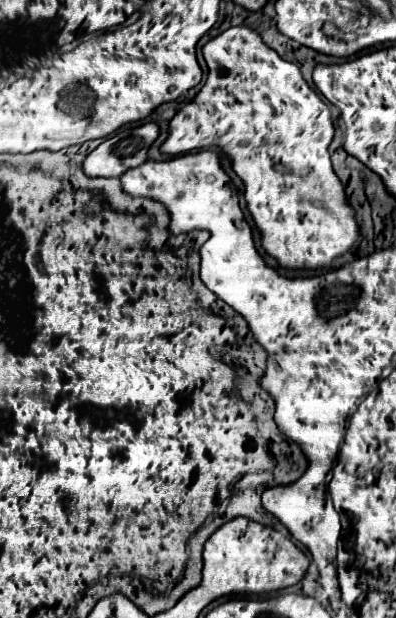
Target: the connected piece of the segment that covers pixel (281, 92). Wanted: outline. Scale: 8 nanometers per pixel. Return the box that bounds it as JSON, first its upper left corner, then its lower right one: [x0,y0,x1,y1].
[161,27,359,269]

